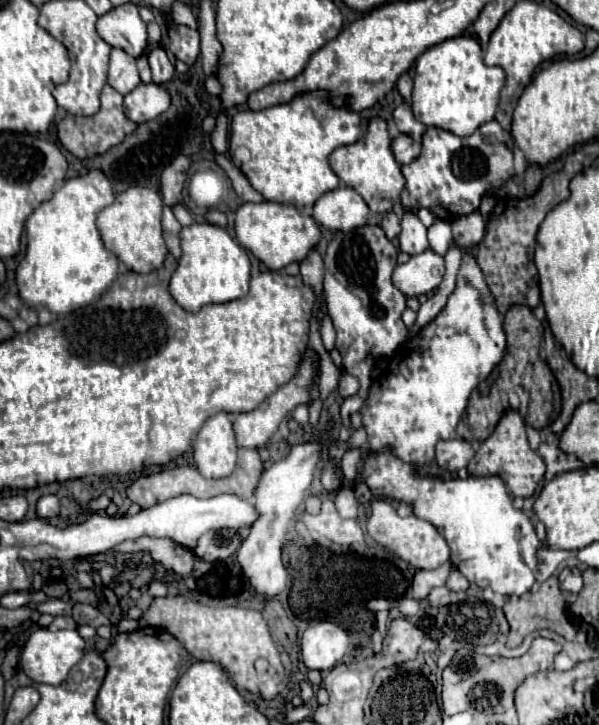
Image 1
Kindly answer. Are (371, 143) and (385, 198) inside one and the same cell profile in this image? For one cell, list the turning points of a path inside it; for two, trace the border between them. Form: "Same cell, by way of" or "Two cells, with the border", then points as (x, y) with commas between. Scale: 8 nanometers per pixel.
Same cell, by way of (374, 171)

